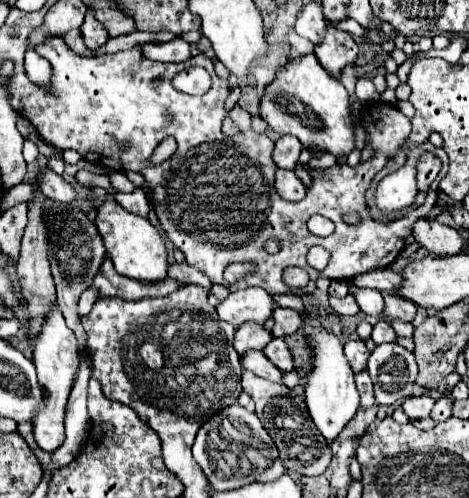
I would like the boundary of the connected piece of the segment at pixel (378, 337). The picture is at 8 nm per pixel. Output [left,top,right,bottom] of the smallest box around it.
[371,320,397,344]

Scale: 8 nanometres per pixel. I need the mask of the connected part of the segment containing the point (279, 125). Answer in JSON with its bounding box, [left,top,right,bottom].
[261,54,355,158]

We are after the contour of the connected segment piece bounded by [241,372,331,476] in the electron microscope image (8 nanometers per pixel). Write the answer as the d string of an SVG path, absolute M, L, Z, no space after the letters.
M243 372L241 382L243 382L243 390L253 398L253 402L257 406L255 414L263 422L269 436L275 440L281 460L287 460L287 458L301 460L301 462L283 462L285 468L289 468L293 472L301 472L303 476L319 476L331 462L331 448L325 442L325 438L319 438L319 432L307 414L307 406L299 402L299 396L295 392L291 392L291 388L279 386L273 382L265 382L263 378L255 376L253 372Z

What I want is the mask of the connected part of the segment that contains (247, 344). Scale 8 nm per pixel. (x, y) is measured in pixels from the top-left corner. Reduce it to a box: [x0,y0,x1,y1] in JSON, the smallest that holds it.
[233,322,273,356]

